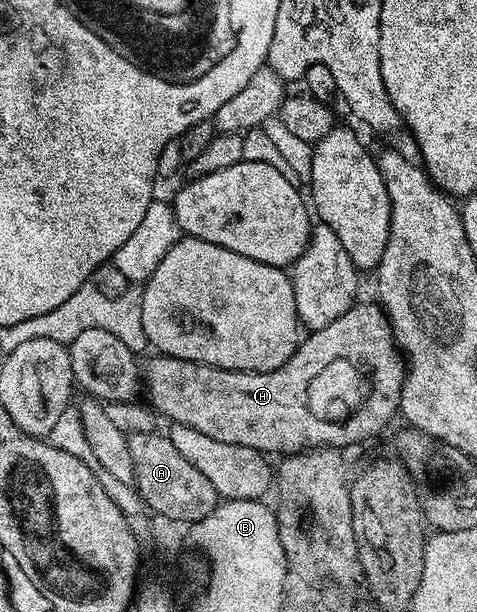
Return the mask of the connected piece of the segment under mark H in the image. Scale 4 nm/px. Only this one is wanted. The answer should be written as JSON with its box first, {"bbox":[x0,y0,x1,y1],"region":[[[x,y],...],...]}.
{"bbox":[141,301,405,457],"region":[[[375,301],[371,304],[356,302],[344,315],[337,317],[337,321],[325,325],[325,329],[310,332],[289,361],[272,371],[226,371],[172,355],[156,354],[154,358],[145,363],[141,379],[150,406],[162,418],[164,415],[171,423],[189,425],[215,441],[262,451],[268,457],[294,455],[308,447],[348,449],[385,430],[387,422],[400,414],[405,356],[395,342],[387,312]]]}

